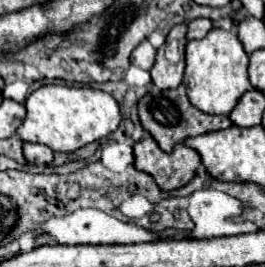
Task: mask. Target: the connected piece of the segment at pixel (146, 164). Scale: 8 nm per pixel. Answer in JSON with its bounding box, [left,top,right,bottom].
[134,135,200,191]

